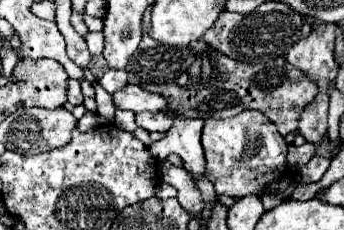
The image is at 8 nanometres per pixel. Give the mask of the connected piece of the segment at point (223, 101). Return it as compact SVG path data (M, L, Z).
M142 35L140 47L126 65L126 71L130 83L164 95L168 99L166 111L170 113L200 119L228 119L246 109L258 109L276 123L282 135L298 133L300 113L318 95L318 85L284 57L254 65L238 63L210 49L202 39L186 47L170 47L154 41L150 35Z

